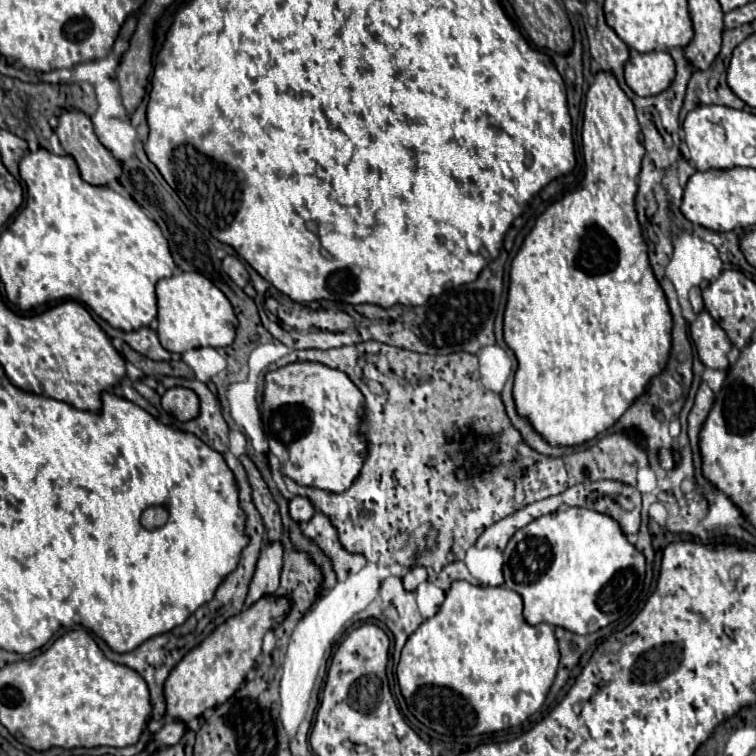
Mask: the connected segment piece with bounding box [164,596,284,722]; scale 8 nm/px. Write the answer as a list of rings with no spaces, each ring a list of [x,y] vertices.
[[[276,596],[260,598],[260,602],[244,608],[238,616],[218,626],[200,646],[190,650],[164,682],[166,714],[180,722],[190,722],[202,716],[204,710],[224,704],[254,668],[254,660],[262,652],[262,638],[276,614],[284,614],[284,606],[276,606]]]

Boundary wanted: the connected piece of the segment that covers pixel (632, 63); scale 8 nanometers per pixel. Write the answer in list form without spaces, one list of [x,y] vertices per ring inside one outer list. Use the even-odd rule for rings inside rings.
[[[644,52],[628,58],[624,66],[626,84],[638,96],[654,96],[664,92],[674,80],[674,60],[668,52]]]

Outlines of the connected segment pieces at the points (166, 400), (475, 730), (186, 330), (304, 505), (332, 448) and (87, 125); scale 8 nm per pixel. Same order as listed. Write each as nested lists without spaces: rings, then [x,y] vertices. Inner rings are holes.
[[[170,388],[170,390],[166,390],[166,394],[162,396],[162,408],[180,422],[194,420],[200,414],[198,396],[188,388]]]
[[[454,582],[452,588],[446,592],[446,600],[440,606],[438,614],[424,620],[420,624],[420,630],[416,630],[416,634],[412,634],[412,638],[408,638],[404,650],[402,650],[402,658],[398,664],[398,682],[400,682],[400,690],[402,696],[406,698],[406,704],[410,708],[410,712],[428,728],[446,734],[446,736],[478,736],[478,734],[486,734],[486,732],[496,732],[508,726],[518,726],[520,722],[524,722],[530,714],[534,714],[546,700],[546,694],[552,686],[552,680],[556,676],[556,668],[558,668],[558,660],[560,660],[560,652],[558,652],[558,642],[554,636],[554,628],[550,624],[536,624],[530,626],[524,616],[522,616],[522,598],[520,594],[516,594],[514,590],[508,590],[504,586],[498,588],[490,588],[490,586],[472,586],[470,582]]]
[[[180,272],[170,278],[162,278],[156,284],[158,296],[158,338],[168,352],[184,354],[184,350],[212,346],[224,348],[232,344],[236,334],[236,316],[228,298],[202,274]]]
[[[290,498],[290,518],[298,524],[308,522],[314,516],[316,510],[312,510],[312,502],[308,502],[308,498]]]
[[[294,362],[284,368],[272,370],[266,374],[264,388],[264,432],[268,436],[270,452],[280,460],[284,476],[292,478],[300,486],[312,486],[332,494],[342,494],[360,474],[360,466],[366,458],[366,442],[360,434],[360,408],[364,398],[352,380],[340,370],[328,370],[316,362]]]
[[[66,112],[64,116],[60,116],[60,124],[56,128],[56,134],[58,134],[66,154],[74,156],[74,160],[76,160],[76,164],[80,168],[80,174],[88,184],[104,186],[104,184],[112,184],[112,182],[118,180],[118,176],[122,172],[122,166],[112,156],[112,152],[102,146],[102,142],[94,134],[94,126],[92,126],[92,122],[90,122],[90,118],[86,114],[82,114],[82,112]]]

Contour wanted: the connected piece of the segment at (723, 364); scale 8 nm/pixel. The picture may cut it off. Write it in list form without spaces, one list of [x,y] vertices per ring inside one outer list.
[[[702,310],[698,318],[690,324],[690,336],[696,344],[700,360],[708,368],[726,370],[728,368],[728,352],[732,348],[726,332],[720,328],[720,324]]]

